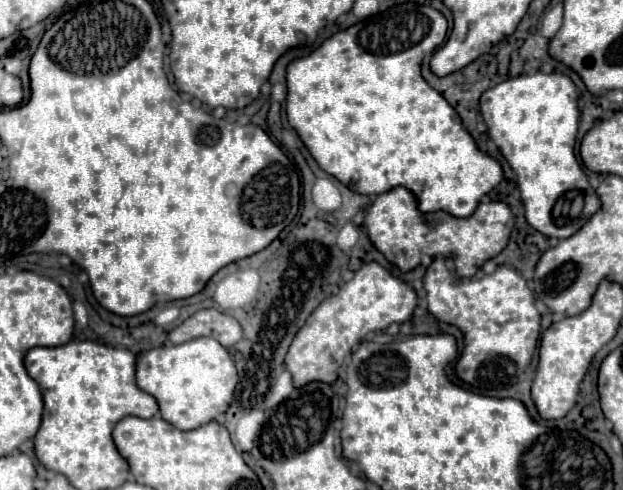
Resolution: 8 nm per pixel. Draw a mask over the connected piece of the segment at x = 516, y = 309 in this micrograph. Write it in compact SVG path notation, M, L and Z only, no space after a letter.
M436 257L422 283L428 311L438 321L456 325L464 333L466 343L456 365L458 379L482 393L514 385L510 381L518 383L534 355L540 333L540 313L534 307L534 295L524 277L512 267L500 265L492 275L462 285L458 279L450 277L444 257Z

